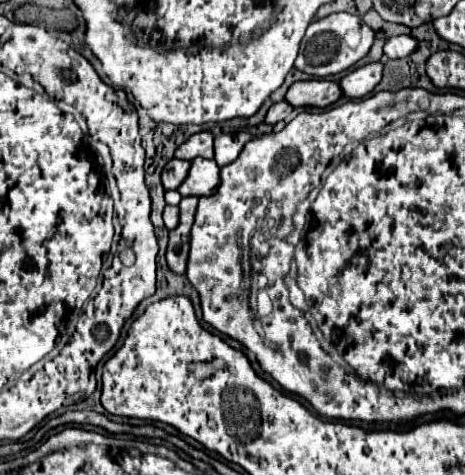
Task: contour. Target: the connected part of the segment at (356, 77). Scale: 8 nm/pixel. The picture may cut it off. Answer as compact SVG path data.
M374 61L374 63L366 63L366 65L350 71L340 81L340 87L342 87L344 95L350 97L350 99L362 99L368 93L372 93L372 89L382 79L382 69L384 69L384 65L380 61Z

